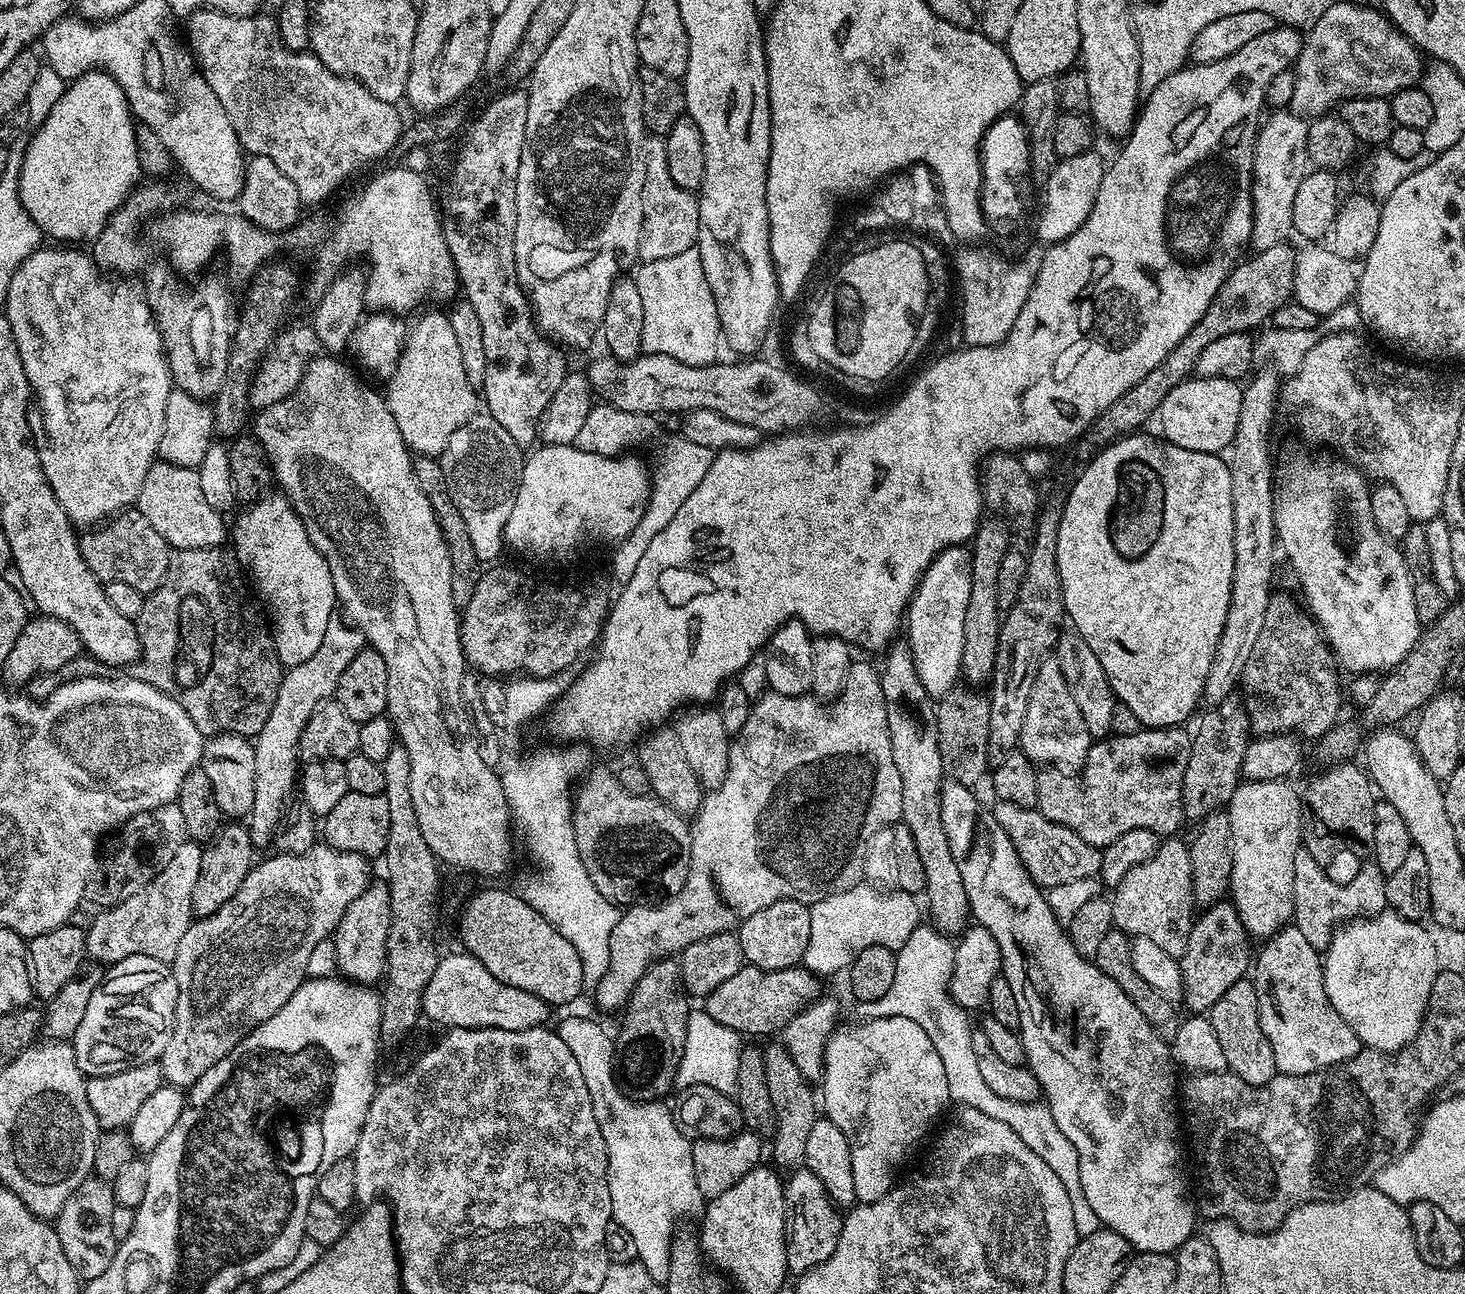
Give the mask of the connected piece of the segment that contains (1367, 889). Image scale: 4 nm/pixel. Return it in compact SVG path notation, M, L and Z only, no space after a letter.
M1300 847L1294 854L1294 926L1298 930L1302 930L1302 934L1306 937L1306 942L1310 942L1310 946L1314 946L1318 950L1327 949L1331 944L1336 929L1347 925L1349 922L1359 921L1361 918L1371 918L1379 916L1388 908L1386 902L1386 886L1384 885L1386 877L1380 871L1379 866L1374 862L1365 863L1364 868L1358 874L1358 878L1354 878L1345 884L1339 884L1329 878L1318 866L1318 862L1314 862L1314 858L1309 854L1307 848Z

